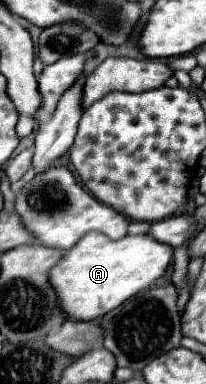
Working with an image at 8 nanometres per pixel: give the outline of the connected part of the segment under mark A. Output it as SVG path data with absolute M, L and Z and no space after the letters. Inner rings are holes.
M88 233L48 271L48 283L52 285L58 297L58 307L66 319L92 321L116 309L138 291L150 287L160 275L164 275L170 259L172 249L164 243L152 241L150 235L112 241L106 235Z

